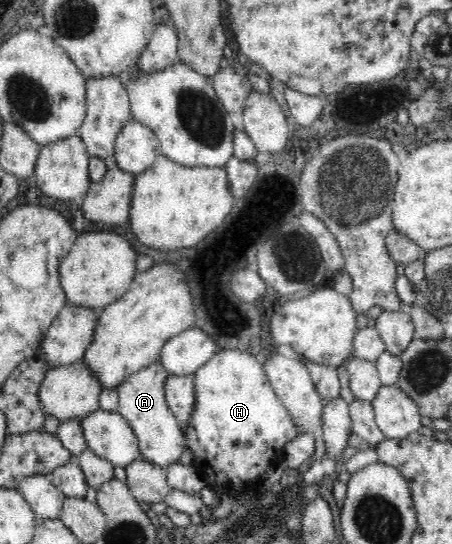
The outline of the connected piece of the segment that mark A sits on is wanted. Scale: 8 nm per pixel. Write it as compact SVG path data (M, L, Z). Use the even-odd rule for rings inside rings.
M154 362L140 369L137 373L129 375L121 385L115 388L118 393L118 408L116 411L126 419L130 429L133 430L134 437L138 442L140 459L162 468L177 463L181 453L186 451L184 434L179 428L174 413L166 405L165 381L168 375L169 373L166 373L160 362Z

